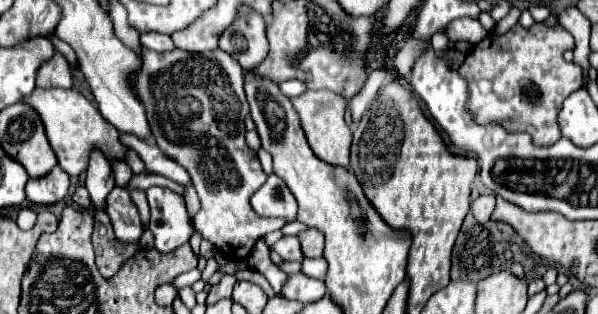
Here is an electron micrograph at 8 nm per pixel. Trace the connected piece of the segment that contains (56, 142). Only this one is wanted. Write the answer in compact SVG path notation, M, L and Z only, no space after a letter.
M36 88L22 102L32 106L38 112L38 116L46 128L46 138L52 144L52 150L58 158L58 166L62 170L66 170L70 176L78 176L78 174L86 172L88 156L90 156L92 148L100 148L108 160L124 158L128 148L120 144L120 140L118 140L120 132L112 124L106 124L106 120L102 120L102 116L98 116L98 108L92 102L88 102L80 92Z

